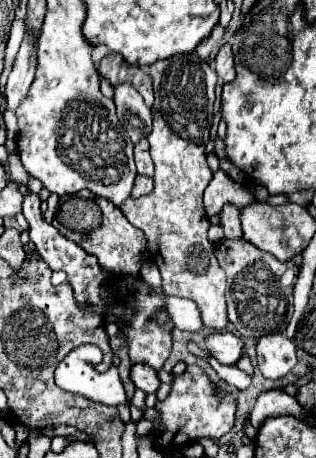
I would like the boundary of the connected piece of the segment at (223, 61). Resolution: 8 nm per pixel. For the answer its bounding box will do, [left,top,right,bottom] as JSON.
[215,43,235,83]

